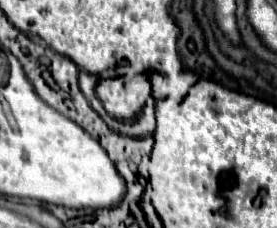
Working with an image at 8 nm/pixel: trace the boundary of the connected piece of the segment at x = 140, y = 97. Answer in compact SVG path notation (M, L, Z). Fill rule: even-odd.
M145 74L101 80L97 84L97 98L101 100L103 108L121 122L135 120L135 114L143 110L149 96L151 84Z

